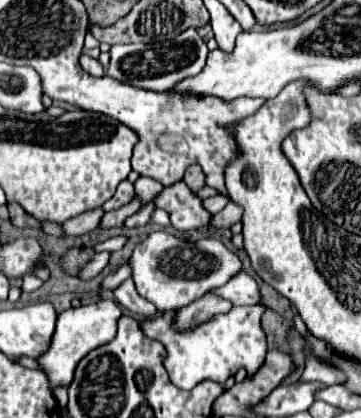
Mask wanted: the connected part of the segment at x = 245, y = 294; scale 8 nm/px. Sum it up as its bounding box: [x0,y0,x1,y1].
[212,272,262,306]

